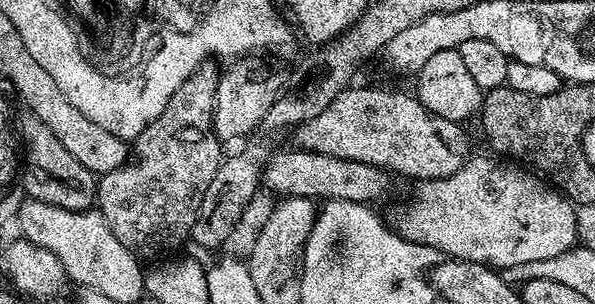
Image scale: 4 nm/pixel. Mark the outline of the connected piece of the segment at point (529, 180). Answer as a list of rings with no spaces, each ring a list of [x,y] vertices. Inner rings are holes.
[[[486,157],[474,160],[467,160],[451,177],[417,182],[418,194],[411,199],[410,206],[392,221],[396,232],[412,243],[437,249],[447,258],[488,265],[495,271],[507,271],[517,265],[532,267],[537,261],[547,261],[575,248],[578,240],[575,206],[563,194],[541,176],[525,173],[522,170],[525,168],[517,164],[503,163],[498,159],[489,161]]]

